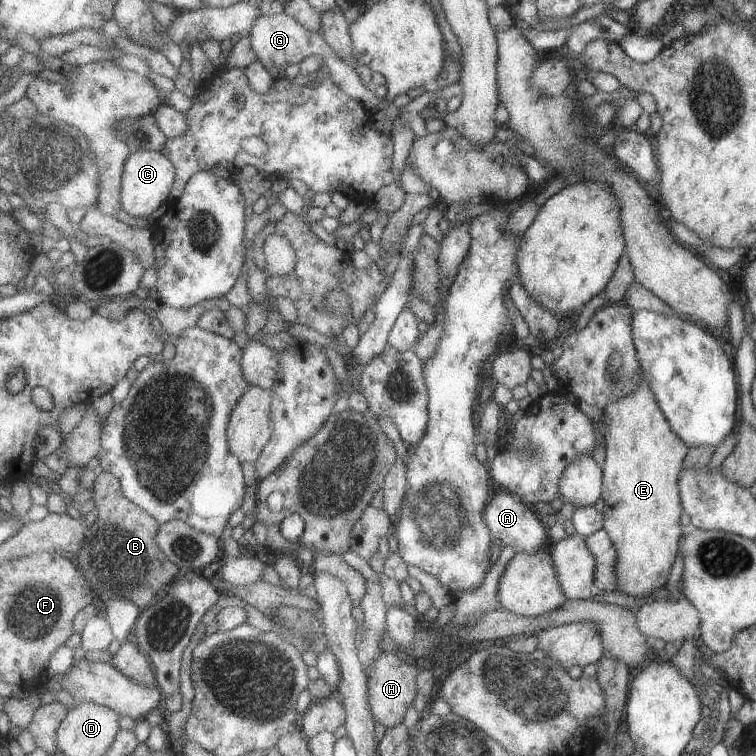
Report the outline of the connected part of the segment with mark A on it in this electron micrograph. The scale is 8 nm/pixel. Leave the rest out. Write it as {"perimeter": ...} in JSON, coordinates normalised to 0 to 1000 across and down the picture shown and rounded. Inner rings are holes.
{"perimeter":[[[657,651],[657,653],[649,655],[639,672],[636,685],[647,701],[647,709],[651,713],[657,712],[657,716],[667,724],[676,722],[681,731],[702,733],[708,728],[726,725],[725,700],[713,690],[713,681],[708,673],[694,669],[684,656],[675,651]]]}

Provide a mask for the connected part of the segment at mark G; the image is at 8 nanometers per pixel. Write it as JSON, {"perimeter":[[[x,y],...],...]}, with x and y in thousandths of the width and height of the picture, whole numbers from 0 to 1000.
{"perimeter":[[[374,15],[374,19],[365,19],[364,21],[347,19],[335,32],[329,45],[332,46],[335,66],[337,66],[337,71],[340,71],[341,78],[348,83],[348,87],[352,87],[356,93],[358,90],[370,91],[370,99],[374,98],[373,94],[381,86],[396,86],[407,74],[427,75],[443,70],[443,66],[431,54],[429,48],[422,48],[422,44],[406,40],[377,15]]]}

